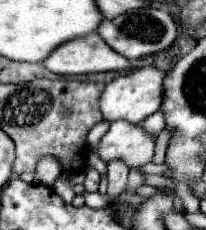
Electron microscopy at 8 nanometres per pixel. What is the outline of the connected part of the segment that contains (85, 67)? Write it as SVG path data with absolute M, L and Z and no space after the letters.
M89 34L87 38L77 38L75 42L59 46L59 50L55 50L55 54L51 54L43 64L51 72L63 76L131 68L131 62L107 46L99 34Z

